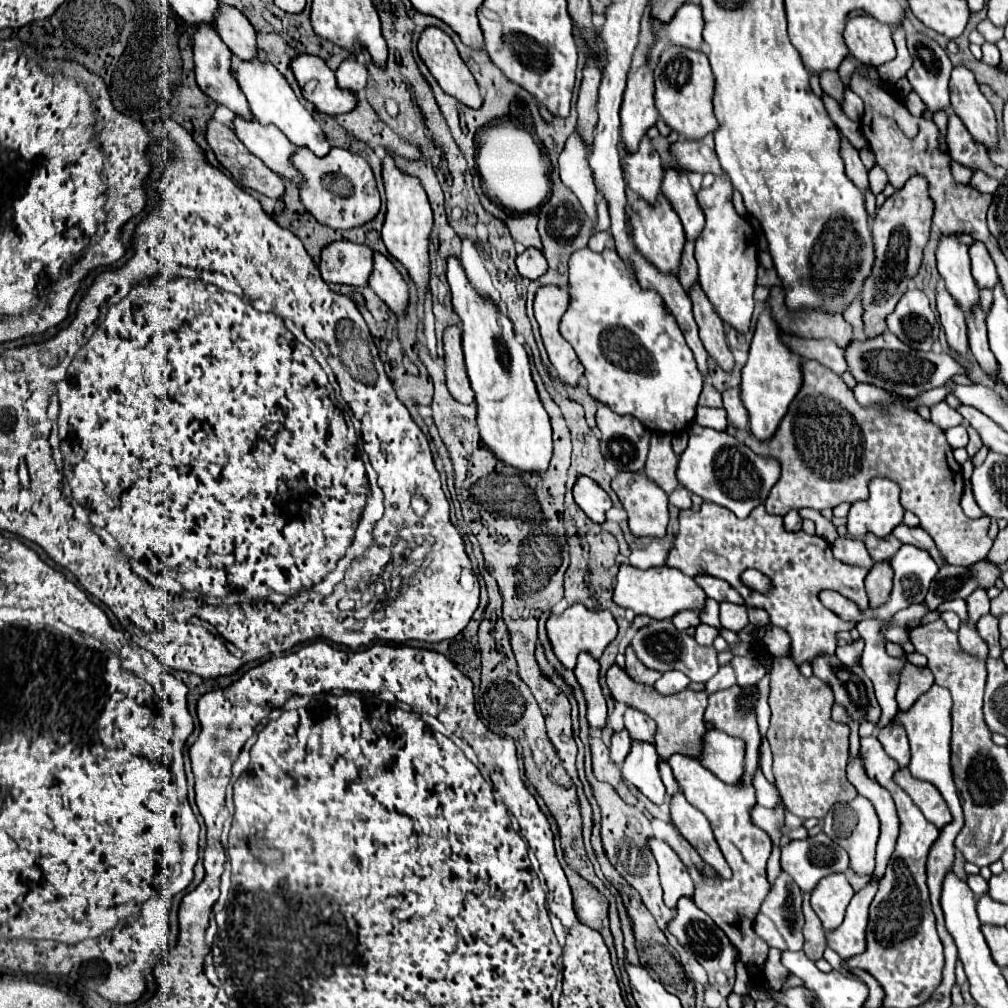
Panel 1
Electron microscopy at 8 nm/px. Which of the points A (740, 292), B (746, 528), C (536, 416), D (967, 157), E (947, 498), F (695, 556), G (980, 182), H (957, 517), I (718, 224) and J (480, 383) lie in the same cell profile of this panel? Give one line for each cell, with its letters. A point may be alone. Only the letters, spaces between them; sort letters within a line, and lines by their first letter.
A I
B F
C J
D
E H
G

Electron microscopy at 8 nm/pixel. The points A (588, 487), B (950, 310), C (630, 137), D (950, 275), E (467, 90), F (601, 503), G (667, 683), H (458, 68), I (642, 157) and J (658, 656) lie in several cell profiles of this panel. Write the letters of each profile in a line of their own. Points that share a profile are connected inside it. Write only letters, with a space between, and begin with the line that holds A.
A F
B
C
D
E H
G
I
J

